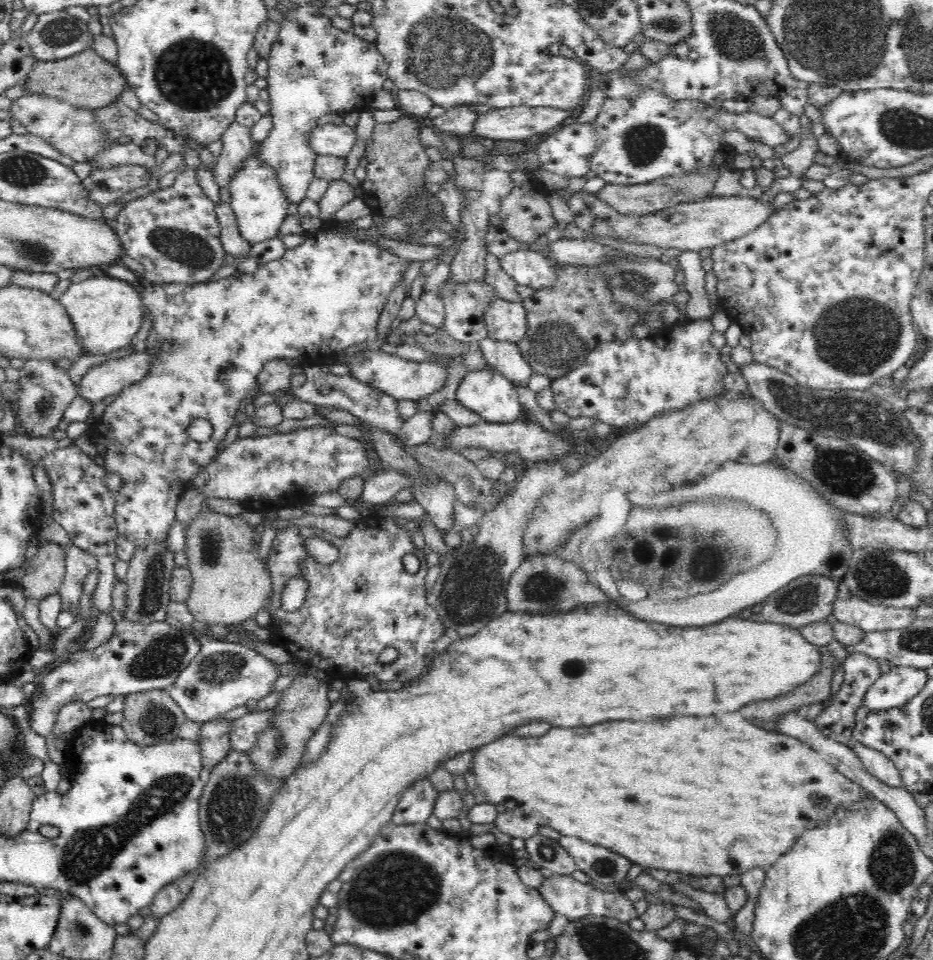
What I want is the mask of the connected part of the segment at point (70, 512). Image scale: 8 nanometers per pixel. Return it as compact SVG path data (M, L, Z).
M74 444L46 455L43 462L52 481L53 519L70 537L71 544L95 556L99 578L92 603L100 613L111 613L112 590L117 580L114 573L116 539L120 535L115 527L115 494L104 483L107 471Z

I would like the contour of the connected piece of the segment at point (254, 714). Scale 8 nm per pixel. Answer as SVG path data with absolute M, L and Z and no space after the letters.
M249 711L244 716L230 720L230 746L234 752L247 752L254 745L256 738L266 730L271 720L271 711Z

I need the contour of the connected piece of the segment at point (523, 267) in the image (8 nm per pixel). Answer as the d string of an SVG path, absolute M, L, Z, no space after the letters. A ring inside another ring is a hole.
M517 249L499 258L502 270L511 276L517 284L530 286L535 291L541 288L548 288L555 281L555 267L552 266L550 259L538 251L530 249Z

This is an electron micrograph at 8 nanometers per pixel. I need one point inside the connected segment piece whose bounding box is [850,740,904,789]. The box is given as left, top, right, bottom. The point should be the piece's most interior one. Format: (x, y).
(877, 764)

